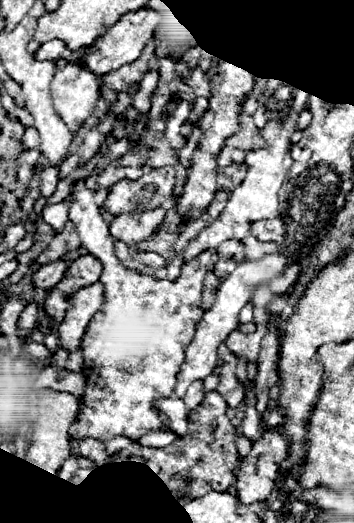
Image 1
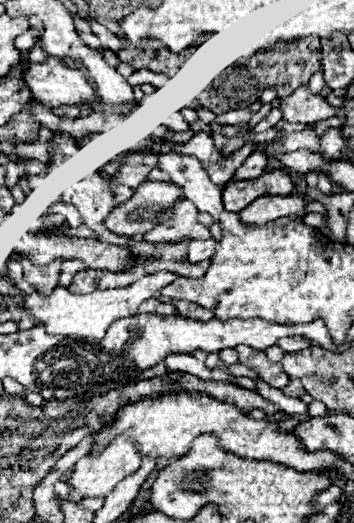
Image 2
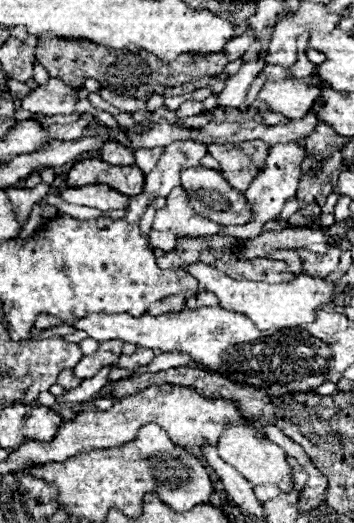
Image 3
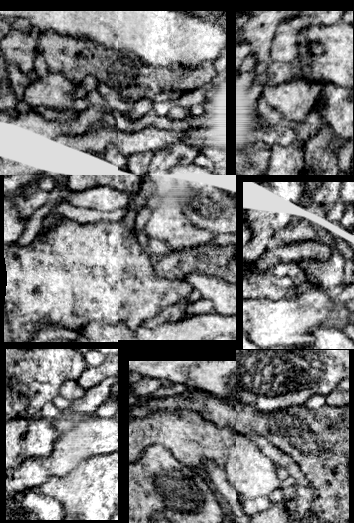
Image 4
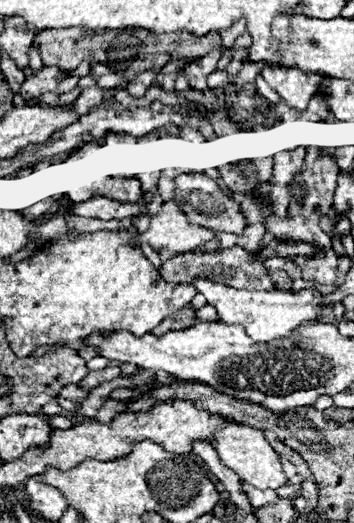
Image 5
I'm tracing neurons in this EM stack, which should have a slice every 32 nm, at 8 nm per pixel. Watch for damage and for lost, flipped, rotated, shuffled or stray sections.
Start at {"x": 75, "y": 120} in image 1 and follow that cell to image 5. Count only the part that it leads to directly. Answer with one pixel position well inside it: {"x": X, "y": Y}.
{"x": 296, "y": 87}

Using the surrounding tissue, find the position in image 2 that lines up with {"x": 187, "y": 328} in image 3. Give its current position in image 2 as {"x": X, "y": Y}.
{"x": 171, "y": 333}

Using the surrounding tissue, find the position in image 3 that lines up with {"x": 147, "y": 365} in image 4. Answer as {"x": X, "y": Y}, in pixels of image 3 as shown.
{"x": 140, "y": 336}

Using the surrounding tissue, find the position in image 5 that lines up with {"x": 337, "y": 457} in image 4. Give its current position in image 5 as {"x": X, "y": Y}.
{"x": 346, "y": 456}

